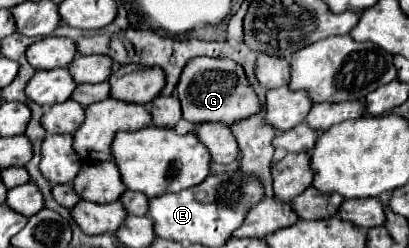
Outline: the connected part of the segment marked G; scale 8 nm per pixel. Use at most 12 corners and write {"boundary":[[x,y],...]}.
{"boundary":[[194,58],[176,94],[184,120],[230,126],[262,110],[244,68]]}

